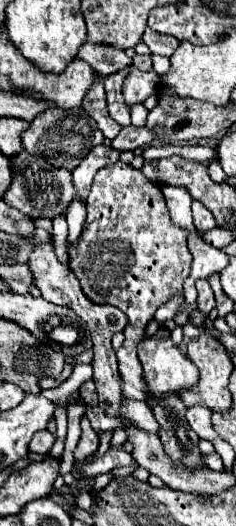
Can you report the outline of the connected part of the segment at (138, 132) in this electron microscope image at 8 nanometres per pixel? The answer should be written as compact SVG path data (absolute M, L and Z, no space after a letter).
M127 125L121 129L121 133L111 141L111 145L117 151L127 151L127 149L137 149L139 143L149 143L153 139L153 133L143 125L143 127L135 127L135 125Z

